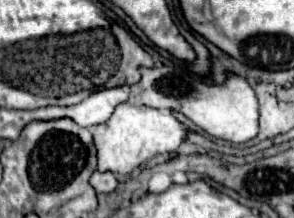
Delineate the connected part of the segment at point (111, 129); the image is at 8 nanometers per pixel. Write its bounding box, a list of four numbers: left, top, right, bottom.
[94,102,186,174]

